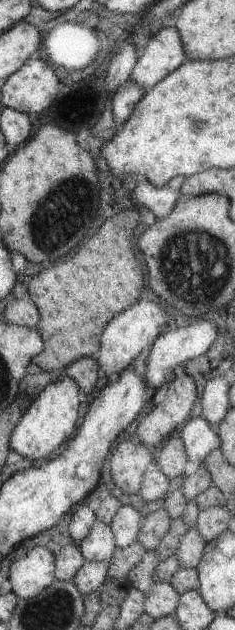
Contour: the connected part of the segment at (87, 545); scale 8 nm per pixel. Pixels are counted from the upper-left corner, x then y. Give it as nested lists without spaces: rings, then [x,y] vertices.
[[[94,523],[91,531],[77,544],[85,562],[103,560],[108,562],[115,549],[112,537],[106,525]]]

